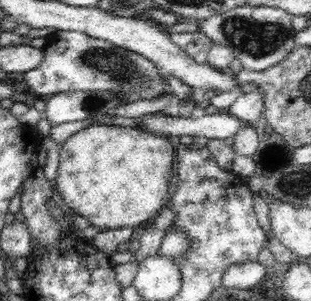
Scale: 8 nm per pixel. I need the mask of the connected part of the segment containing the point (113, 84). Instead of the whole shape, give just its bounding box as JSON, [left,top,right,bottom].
[16,31,167,104]

